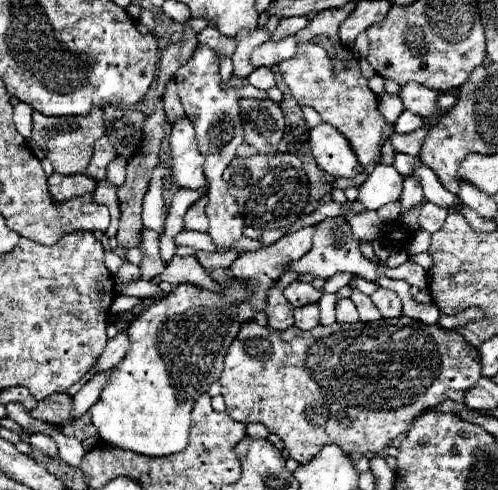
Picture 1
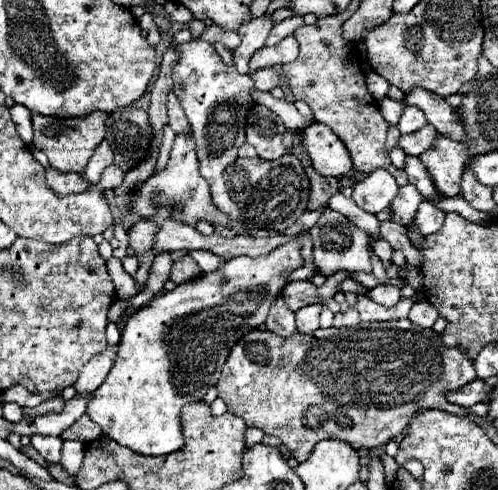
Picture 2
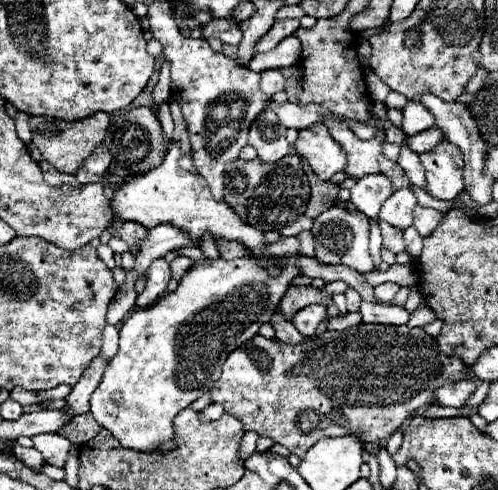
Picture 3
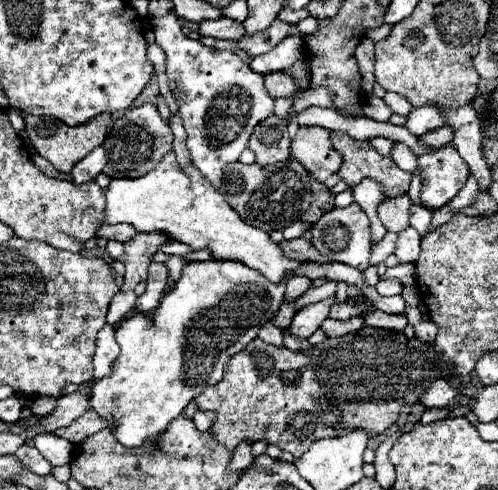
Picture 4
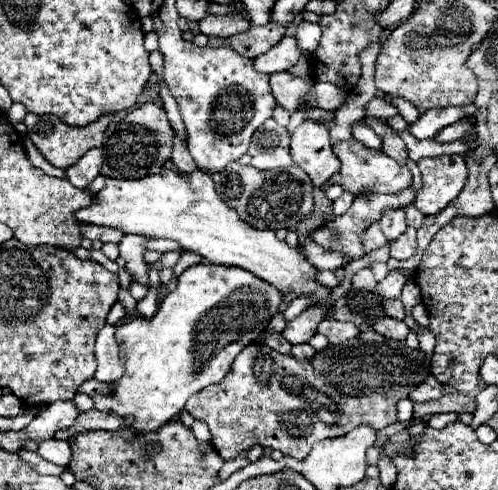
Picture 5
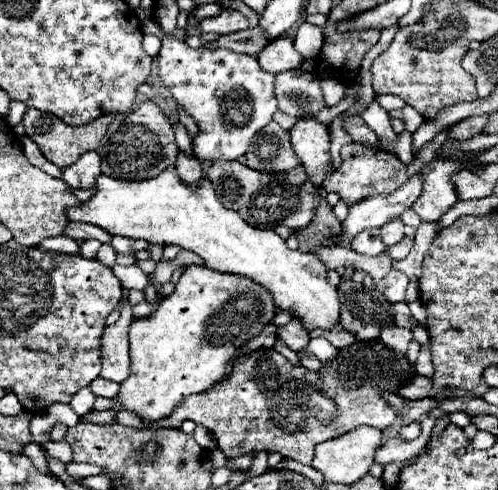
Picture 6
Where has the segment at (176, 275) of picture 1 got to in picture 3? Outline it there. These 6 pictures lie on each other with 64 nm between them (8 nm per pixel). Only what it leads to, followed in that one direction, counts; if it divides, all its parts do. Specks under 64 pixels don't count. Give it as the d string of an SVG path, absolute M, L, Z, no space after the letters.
M178 256L174 262L172 262L172 266L174 266L174 274L172 274L172 278L174 280L180 280L190 268L192 268L192 260L190 258L184 258L184 256Z

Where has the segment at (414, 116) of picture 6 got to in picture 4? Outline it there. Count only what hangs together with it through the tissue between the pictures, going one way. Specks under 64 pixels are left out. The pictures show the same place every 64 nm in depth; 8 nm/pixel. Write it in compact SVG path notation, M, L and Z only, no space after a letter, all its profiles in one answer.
M388 92L388 94L384 96L384 102L386 102L396 114L402 114L402 116L408 116L408 112L412 110L410 102L408 102L404 96L394 94L394 92Z

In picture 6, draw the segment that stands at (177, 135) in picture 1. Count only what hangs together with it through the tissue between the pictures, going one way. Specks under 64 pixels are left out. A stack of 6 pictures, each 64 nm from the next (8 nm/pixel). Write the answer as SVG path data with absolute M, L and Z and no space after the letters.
M102 174L96 178L96 194L80 206L68 208L68 218L100 226L118 236L142 238L154 244L176 244L198 254L208 268L248 276L272 292L280 310L292 310L294 316L302 318L308 330L330 328L340 322L338 292L326 282L324 264L314 254L290 250L274 230L252 228L236 210L224 208L206 176L192 188L176 174L160 174L140 182L116 180Z

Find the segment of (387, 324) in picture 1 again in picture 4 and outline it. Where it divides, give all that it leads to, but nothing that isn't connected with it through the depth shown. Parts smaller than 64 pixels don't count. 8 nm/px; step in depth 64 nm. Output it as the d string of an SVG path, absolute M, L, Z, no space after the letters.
M364 326L358 332L338 338L326 336L318 346L304 352L288 350L286 346L272 346L256 338L242 352L234 354L224 368L224 378L210 390L196 398L200 410L214 410L216 422L212 430L226 448L236 448L240 440L266 440L300 458L314 440L342 436L344 432L362 428L370 438L384 434L398 422L406 404L418 404L420 396L432 386L432 378L450 378L448 364L440 362L434 346L418 336L408 338L404 332L390 332Z

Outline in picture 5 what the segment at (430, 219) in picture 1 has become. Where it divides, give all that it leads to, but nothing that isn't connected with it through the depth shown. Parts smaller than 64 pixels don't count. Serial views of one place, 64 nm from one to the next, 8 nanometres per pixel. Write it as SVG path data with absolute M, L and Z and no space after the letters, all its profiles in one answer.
M408 204L406 206L406 222L408 226L414 226L414 228L420 228L424 224L424 214L414 206L414 204Z

